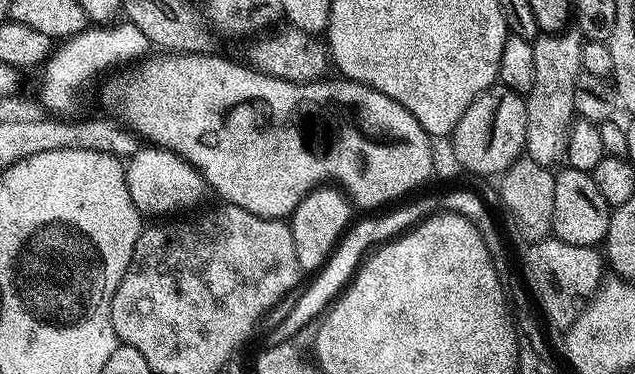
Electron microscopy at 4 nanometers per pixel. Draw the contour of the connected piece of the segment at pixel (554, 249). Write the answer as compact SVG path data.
M553 236L539 238L529 245L522 254L522 274L526 277L526 286L530 289L531 296L538 301L543 316L559 332L565 332L603 285L603 255L595 247L564 244L564 240Z

